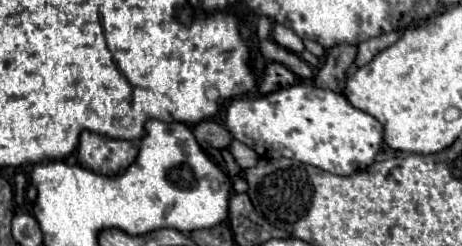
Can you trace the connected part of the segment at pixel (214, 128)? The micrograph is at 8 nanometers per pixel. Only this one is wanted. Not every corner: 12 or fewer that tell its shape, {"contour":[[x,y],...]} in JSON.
{"contour":[[199,122],[193,128],[205,148],[229,148],[233,134],[217,122]]}

